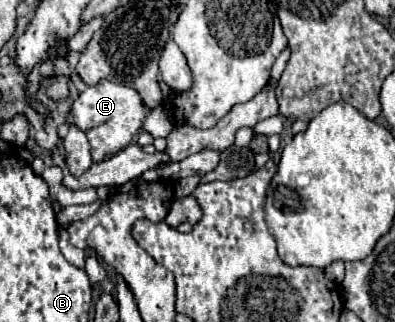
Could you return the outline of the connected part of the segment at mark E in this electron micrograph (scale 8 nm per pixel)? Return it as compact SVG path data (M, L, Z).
M100 80L96 86L86 88L72 104L72 122L88 136L94 162L102 162L110 154L126 148L142 128L146 114L148 108L142 104L142 98L138 96L138 92L134 92L134 88L110 80Z

